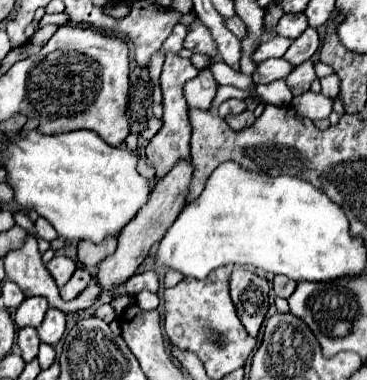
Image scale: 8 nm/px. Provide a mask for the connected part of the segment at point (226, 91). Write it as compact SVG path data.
M219 85L217 87L217 95L215 95L215 99L213 99L213 105L211 105L211 113L217 113L217 107L225 101L225 99L229 99L229 97L237 97L237 99L245 99L245 97L249 97L245 91L241 91L241 89L237 89L237 87L229 87L229 85Z

